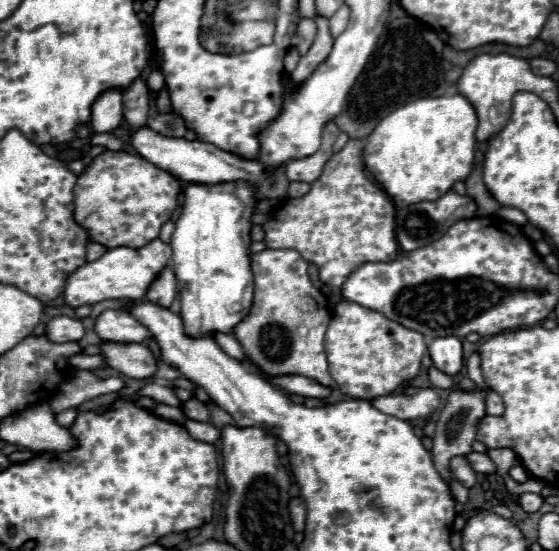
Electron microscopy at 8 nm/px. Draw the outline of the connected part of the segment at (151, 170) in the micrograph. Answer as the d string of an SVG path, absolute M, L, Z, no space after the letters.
M106 150L78 176L74 188L74 218L82 224L94 242L108 248L142 248L156 240L160 226L176 208L180 184L172 174L130 152Z

